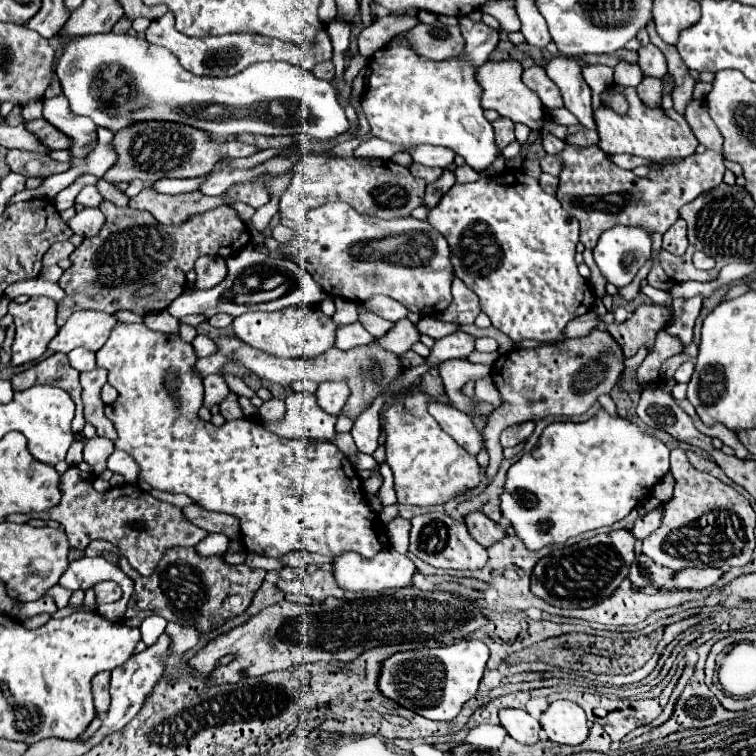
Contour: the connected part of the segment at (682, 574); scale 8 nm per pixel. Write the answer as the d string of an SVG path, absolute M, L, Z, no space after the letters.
M684 568L674 574L672 582L680 590L684 590L684 588L702 590L702 588L712 586L720 576L722 576L720 568L702 568L702 570L700 568Z

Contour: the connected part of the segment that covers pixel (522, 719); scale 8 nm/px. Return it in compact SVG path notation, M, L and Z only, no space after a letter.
M502 708L498 712L502 726L506 728L506 732L522 742L522 744L532 744L540 740L540 722L536 718L532 718L526 710L520 708Z

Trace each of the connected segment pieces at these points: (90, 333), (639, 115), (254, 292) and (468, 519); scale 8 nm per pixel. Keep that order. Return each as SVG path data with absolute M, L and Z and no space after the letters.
M76 310L70 314L66 324L52 338L52 342L48 344L48 352L50 354L54 352L68 354L70 350L78 346L98 352L104 346L104 342L108 340L108 334L116 322L118 320L106 312Z
M614 84L610 90L620 92L626 96L628 102L628 114L618 114L614 108L606 106L604 102L594 110L594 120L598 126L600 142L598 146L606 154L636 154L642 158L682 158L696 150L698 140L692 134L690 124L684 116L680 116L676 110L664 110L664 108L648 108L636 94L636 88L630 86L618 86Z
M250 244L244 246L238 254L228 256L226 264L228 264L228 274L218 286L210 290L198 290L194 294L184 292L180 298L176 298L166 308L168 314L172 314L178 320L188 314L204 314L210 318L218 312L240 316L242 312L250 312L250 310L274 312L274 310L282 310L294 304L312 304L312 302L320 302L326 298L324 290L316 286L312 276L302 266L298 266L292 260L274 256L274 254L262 254Z
M470 512L468 516L464 516L464 524L466 524L470 536L482 546L490 546L492 542L506 536L506 530L500 524L492 522L482 512Z

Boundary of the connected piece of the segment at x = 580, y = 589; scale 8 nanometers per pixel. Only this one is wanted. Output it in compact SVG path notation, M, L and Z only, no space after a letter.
M612 530L608 534L596 534L574 546L566 546L544 556L532 576L532 592L552 606L560 608L590 608L608 598L620 582L628 576L628 568L634 560L636 538L630 530Z

